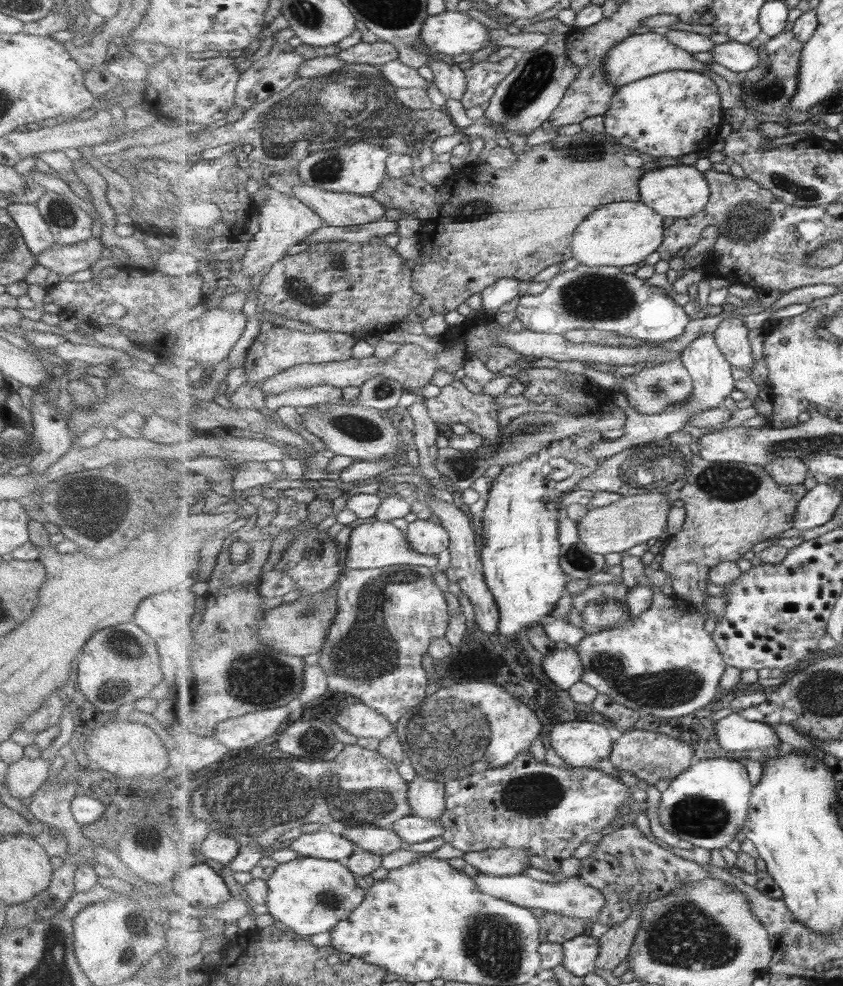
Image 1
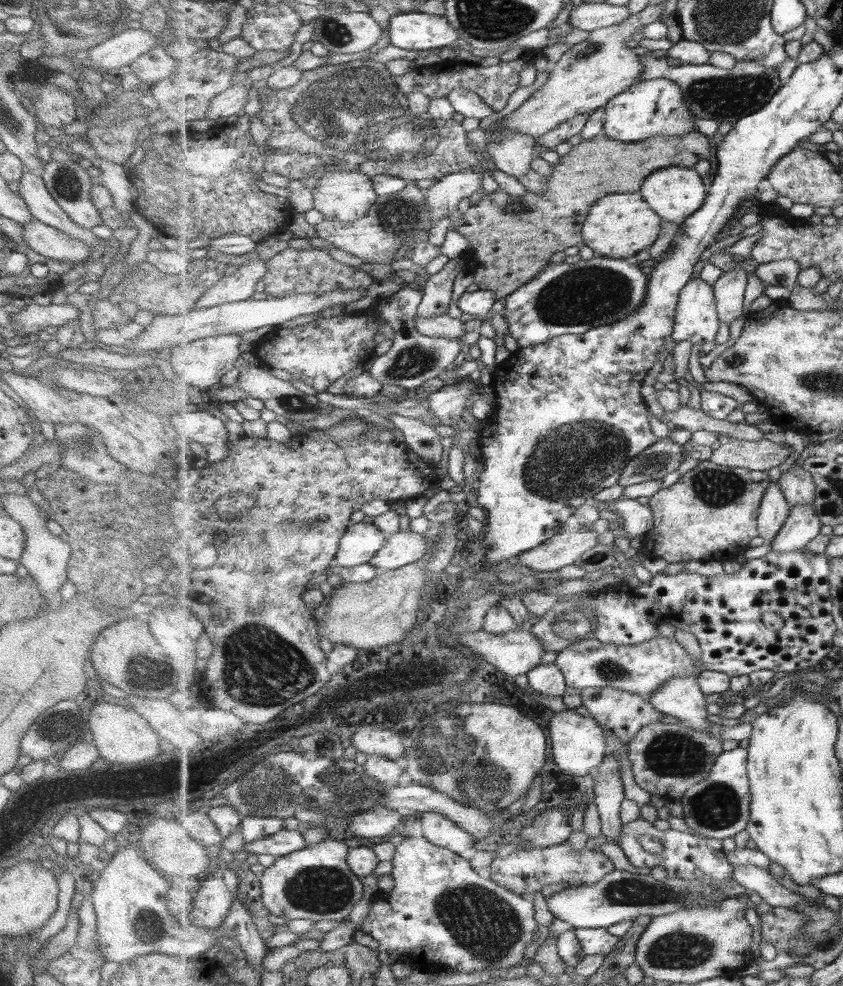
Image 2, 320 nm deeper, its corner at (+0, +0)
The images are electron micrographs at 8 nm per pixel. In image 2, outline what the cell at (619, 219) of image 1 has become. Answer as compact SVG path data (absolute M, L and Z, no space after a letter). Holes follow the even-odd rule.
M609 193L589 209L582 228L583 243L596 254L630 260L637 252L649 248L659 238L663 222L664 218L650 207L641 194Z

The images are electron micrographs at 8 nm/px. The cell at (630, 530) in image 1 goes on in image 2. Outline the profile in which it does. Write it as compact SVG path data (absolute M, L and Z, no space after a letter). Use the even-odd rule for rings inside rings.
M571 522L541 547L521 554L518 562L533 572L558 571L565 566L575 565L585 552L595 548L599 542L598 536L592 529L583 529L577 522Z

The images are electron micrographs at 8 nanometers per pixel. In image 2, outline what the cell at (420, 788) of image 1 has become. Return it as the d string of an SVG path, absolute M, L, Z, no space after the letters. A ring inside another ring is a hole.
M423 812L419 814L422 822L423 836L433 844L448 848L457 854L471 850L477 846L477 839L467 829L439 812Z

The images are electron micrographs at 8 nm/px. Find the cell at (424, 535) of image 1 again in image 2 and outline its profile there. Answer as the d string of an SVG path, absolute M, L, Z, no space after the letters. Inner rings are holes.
M399 532L395 535L389 535L385 547L368 563L377 567L380 571L389 571L390 569L399 569L403 566L410 565L412 562L419 561L431 550L433 543L427 544L425 536L415 532Z

